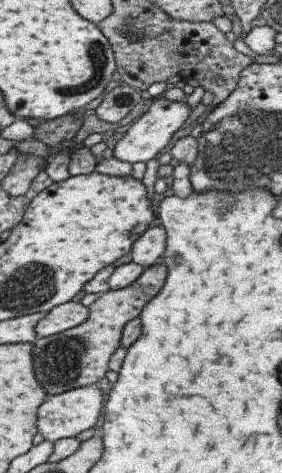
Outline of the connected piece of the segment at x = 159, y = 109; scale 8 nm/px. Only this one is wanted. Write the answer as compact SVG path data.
M162 95L157 98L151 98L151 104L146 112L134 119L132 125L128 128L125 135L117 141L113 156L128 162L132 165L136 162L144 162L154 158L172 138L172 134L180 128L180 124L188 118L188 105L185 102L170 101Z

